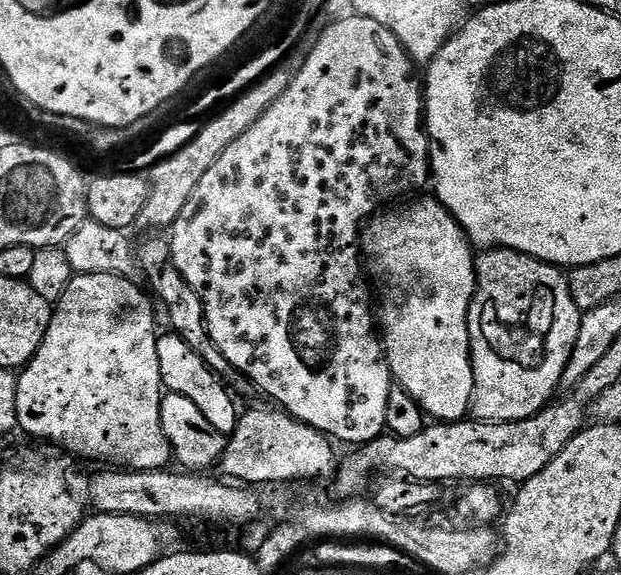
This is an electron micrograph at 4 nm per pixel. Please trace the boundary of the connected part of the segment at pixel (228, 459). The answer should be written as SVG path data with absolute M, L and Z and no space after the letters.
M270 407L274 409L250 409L241 414L238 419L238 426L236 427L236 431L232 434L229 434L226 450L224 451L224 455L222 456L220 462L220 469L223 469L224 472L227 473L225 476L227 478L233 479L238 483L245 483L250 487L270 487L270 484L273 481L310 481L313 477L326 477L329 478L331 474L335 472L336 469L336 460L334 461L334 449L335 446L332 444L331 438L327 437L325 433L319 431L319 429L313 429L310 425L306 425L303 421L297 421L294 417L291 417L289 413L283 411L278 407Z

